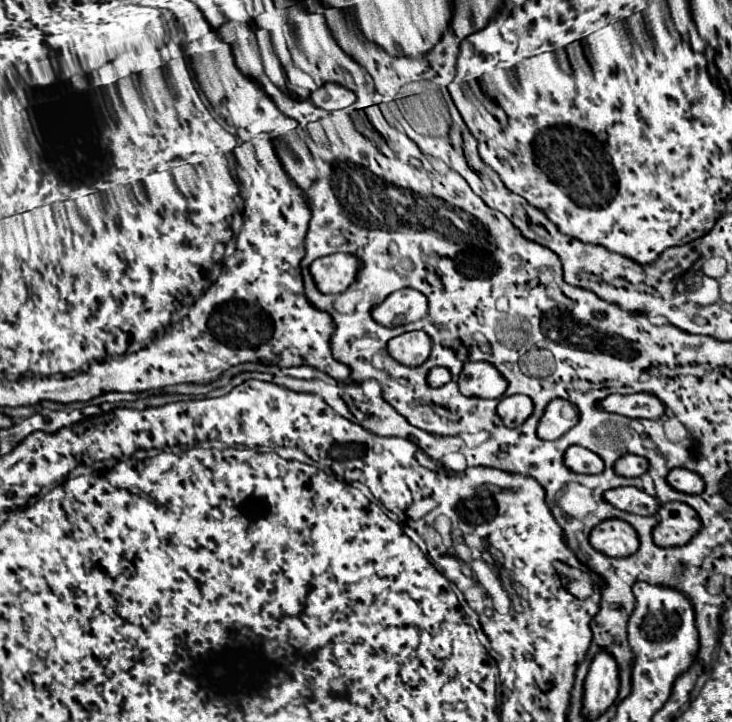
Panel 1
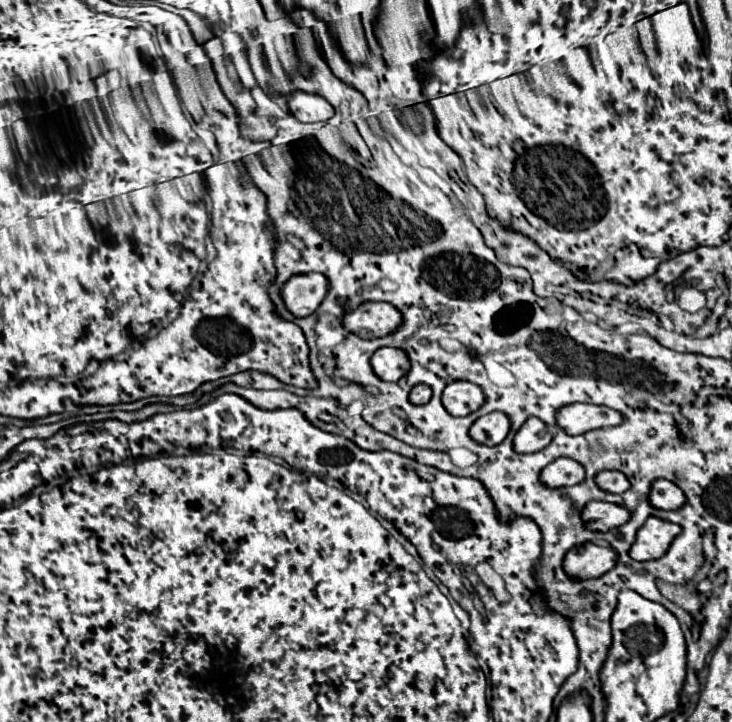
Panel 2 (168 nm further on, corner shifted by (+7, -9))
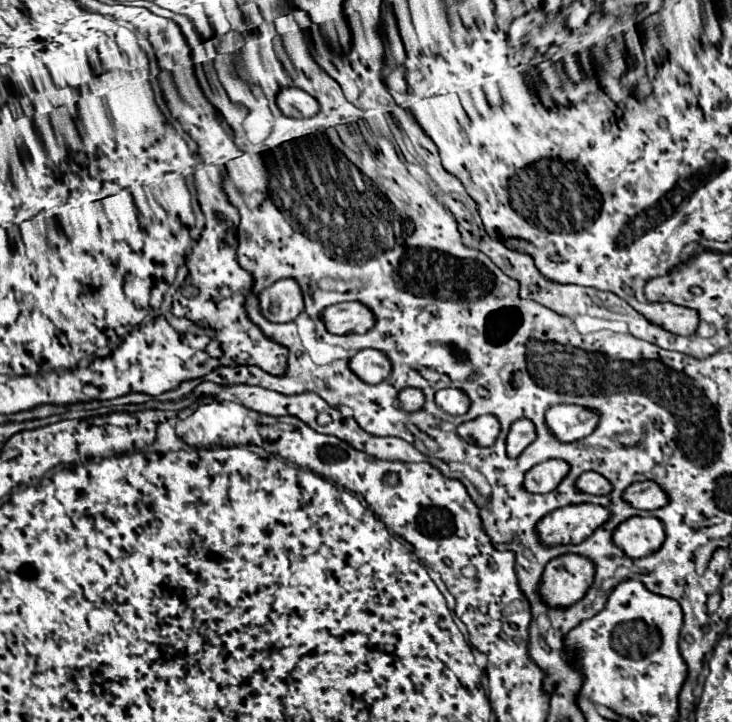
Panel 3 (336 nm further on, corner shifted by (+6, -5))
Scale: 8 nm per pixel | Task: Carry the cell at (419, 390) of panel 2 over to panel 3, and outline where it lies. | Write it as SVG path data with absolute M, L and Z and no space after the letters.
M404 388L398 394L398 400L400 400L400 408L404 412L416 412L424 406L424 394L418 388Z

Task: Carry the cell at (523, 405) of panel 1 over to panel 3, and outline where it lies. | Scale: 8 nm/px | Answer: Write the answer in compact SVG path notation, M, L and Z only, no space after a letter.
M490 414L478 416L478 418L470 420L470 422L464 422L456 430L456 434L464 442L470 442L470 444L476 444L476 446L492 446L498 432L500 432L500 424Z

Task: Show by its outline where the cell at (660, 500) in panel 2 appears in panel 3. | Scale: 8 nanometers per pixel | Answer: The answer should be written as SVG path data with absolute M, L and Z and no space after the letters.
M634 482L628 486L622 494L622 498L632 506L640 510L658 510L664 504L668 504L668 496L656 482Z

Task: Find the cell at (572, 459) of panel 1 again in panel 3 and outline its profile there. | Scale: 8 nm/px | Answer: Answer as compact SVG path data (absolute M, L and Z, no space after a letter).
M546 460L540 462L538 466L532 466L526 472L524 488L532 494L552 492L566 474L568 474L568 464L564 460Z

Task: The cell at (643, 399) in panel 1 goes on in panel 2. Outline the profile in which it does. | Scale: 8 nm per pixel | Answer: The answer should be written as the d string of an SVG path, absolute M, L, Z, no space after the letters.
M571 404L559 410L557 422L567 434L583 434L587 430L619 426L623 422L623 414L597 404Z

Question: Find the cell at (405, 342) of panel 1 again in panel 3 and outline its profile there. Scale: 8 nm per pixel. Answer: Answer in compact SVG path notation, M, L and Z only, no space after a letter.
M372 348L356 352L354 358L348 360L348 366L366 384L382 382L392 370L386 354L382 354L380 350L372 350Z

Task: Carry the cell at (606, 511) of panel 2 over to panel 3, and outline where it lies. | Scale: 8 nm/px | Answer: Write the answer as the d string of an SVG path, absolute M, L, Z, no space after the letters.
M596 504L558 508L538 522L538 538L542 538L542 546L578 544L602 526L608 516L610 512Z

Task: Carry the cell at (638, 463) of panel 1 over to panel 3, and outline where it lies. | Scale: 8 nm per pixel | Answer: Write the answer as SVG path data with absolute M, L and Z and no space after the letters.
M584 472L578 476L576 480L576 490L580 492L586 492L586 494L596 494L596 496L602 496L602 494L608 494L612 490L610 482L600 476L598 472Z

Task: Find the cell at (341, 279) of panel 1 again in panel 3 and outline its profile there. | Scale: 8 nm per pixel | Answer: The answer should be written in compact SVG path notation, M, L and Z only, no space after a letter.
M286 278L274 282L270 288L262 290L258 294L260 300L260 312L266 320L270 322L292 322L296 316L304 310L304 300L302 300L302 290L296 280Z

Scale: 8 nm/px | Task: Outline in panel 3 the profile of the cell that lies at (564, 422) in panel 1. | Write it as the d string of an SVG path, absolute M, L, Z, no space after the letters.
M526 418L522 420L516 420L512 426L510 426L510 432L508 432L508 438L506 438L506 454L510 458L516 458L524 452L524 448L536 438L536 432L534 432L534 424Z

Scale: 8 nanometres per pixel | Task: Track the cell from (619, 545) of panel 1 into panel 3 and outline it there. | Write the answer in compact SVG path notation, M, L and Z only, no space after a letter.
M564 554L546 564L538 594L548 606L574 606L594 580L594 564L578 554Z

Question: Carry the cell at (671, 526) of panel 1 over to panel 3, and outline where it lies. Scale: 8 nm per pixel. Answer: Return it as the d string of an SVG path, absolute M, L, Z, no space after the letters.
M632 516L618 524L618 528L612 534L612 542L628 558L644 558L660 550L664 542L664 526L654 516Z

